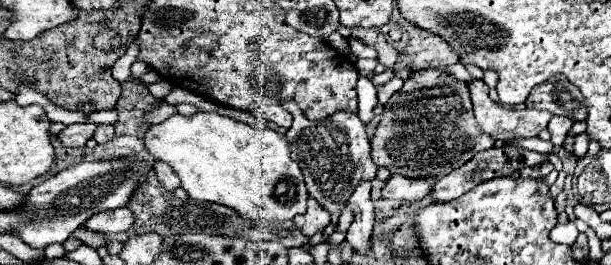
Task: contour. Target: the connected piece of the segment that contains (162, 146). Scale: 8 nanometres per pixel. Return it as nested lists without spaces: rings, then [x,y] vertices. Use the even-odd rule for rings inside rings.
[[[200,111],[192,117],[176,113],[164,123],[148,127],[144,145],[154,159],[166,161],[176,171],[182,181],[182,189],[196,201],[212,201],[226,205],[240,213],[240,217],[252,221],[292,221],[296,215],[306,211],[308,191],[304,185],[304,175],[298,163],[290,157],[286,137],[272,129],[258,131],[250,125],[244,125],[230,117],[222,117],[218,113]]]

